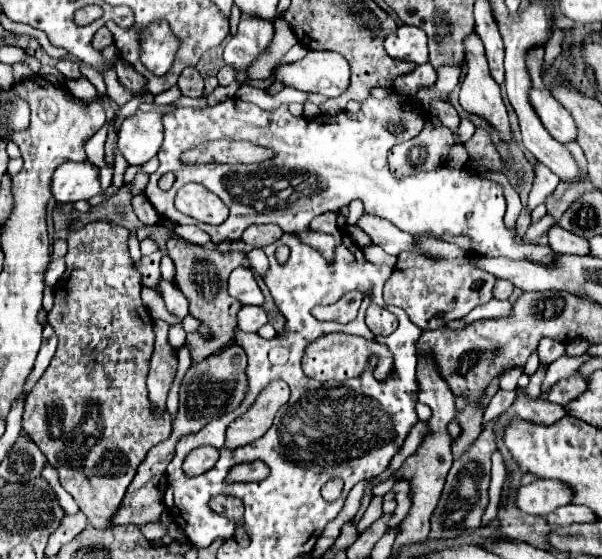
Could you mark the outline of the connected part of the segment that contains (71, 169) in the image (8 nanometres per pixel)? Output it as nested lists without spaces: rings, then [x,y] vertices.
[[[88,158],[80,164],[64,162],[52,176],[52,194],[58,202],[90,200],[92,196],[102,192],[98,174],[100,168]]]

